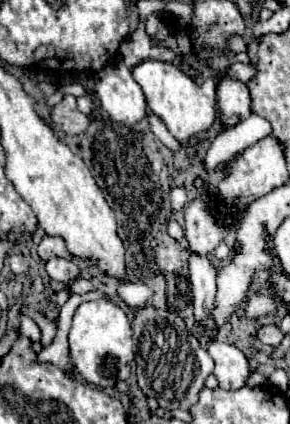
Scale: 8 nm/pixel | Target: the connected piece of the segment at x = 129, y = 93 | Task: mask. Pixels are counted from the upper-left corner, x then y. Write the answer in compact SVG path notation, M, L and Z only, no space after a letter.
M124 64L106 66L96 74L94 82L94 92L100 98L102 112L106 112L116 122L132 126L146 116L148 104L144 92L134 82L130 70Z

